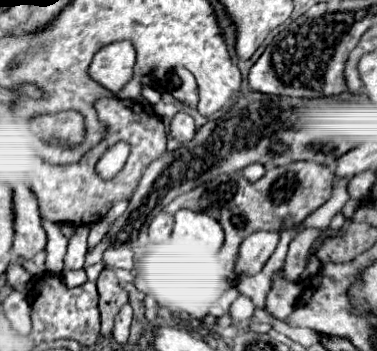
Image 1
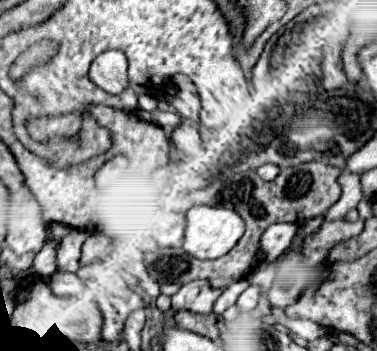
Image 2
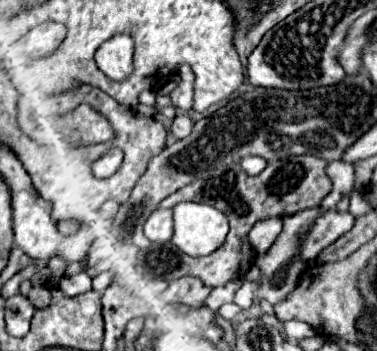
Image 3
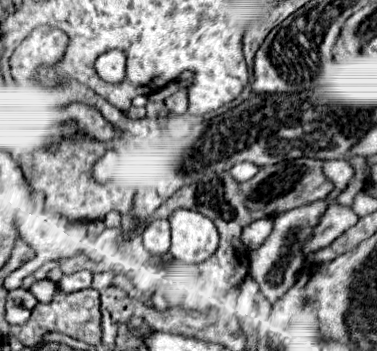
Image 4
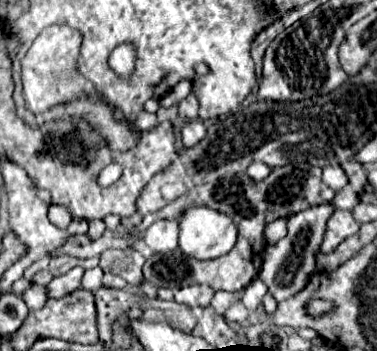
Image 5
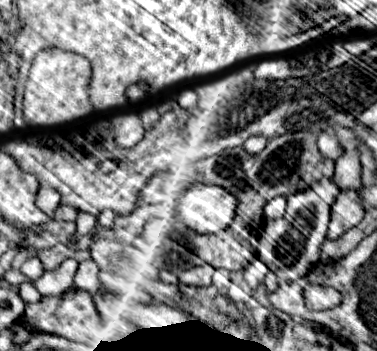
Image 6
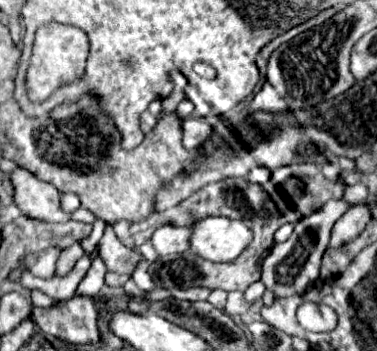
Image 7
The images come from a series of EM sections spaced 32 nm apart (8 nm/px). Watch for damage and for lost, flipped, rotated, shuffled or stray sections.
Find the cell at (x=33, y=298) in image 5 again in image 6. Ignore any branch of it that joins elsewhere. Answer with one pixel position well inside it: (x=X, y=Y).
(x=29, y=293)

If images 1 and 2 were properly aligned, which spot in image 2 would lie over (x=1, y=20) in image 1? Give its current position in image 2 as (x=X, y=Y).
(x=4, y=21)

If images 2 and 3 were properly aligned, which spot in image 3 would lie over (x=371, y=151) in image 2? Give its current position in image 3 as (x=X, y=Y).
(x=366, y=143)

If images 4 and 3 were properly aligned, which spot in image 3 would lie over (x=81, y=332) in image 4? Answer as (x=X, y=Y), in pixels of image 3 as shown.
(x=82, y=339)

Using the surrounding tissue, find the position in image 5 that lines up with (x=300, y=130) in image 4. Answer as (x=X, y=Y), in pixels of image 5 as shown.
(x=303, y=136)

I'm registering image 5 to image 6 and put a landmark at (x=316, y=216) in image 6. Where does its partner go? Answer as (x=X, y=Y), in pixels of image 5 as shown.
(x=314, y=230)

